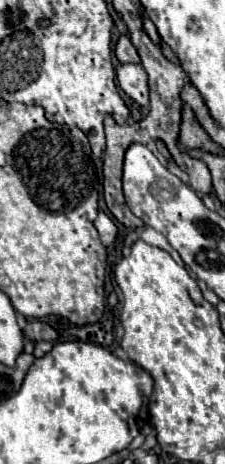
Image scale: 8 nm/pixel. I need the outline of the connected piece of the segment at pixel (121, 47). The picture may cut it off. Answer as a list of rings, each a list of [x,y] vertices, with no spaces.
[[[121,36],[115,48],[115,56],[119,58],[119,62],[123,64],[141,64],[141,58],[137,56],[137,50],[133,48],[133,44],[129,42],[129,38]]]

